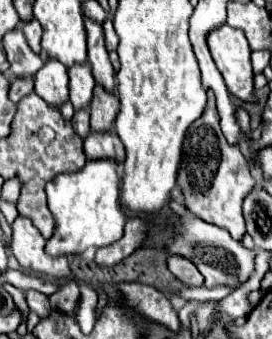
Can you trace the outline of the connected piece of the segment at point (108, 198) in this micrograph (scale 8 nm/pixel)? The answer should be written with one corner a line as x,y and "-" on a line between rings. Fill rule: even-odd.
87,161
83,169
75,173
61,173
47,183
49,211
55,219
55,231
47,241
45,249
51,257
77,255
89,247
107,247
119,237
123,237
125,215
119,205
119,187
117,187
117,165
115,161

